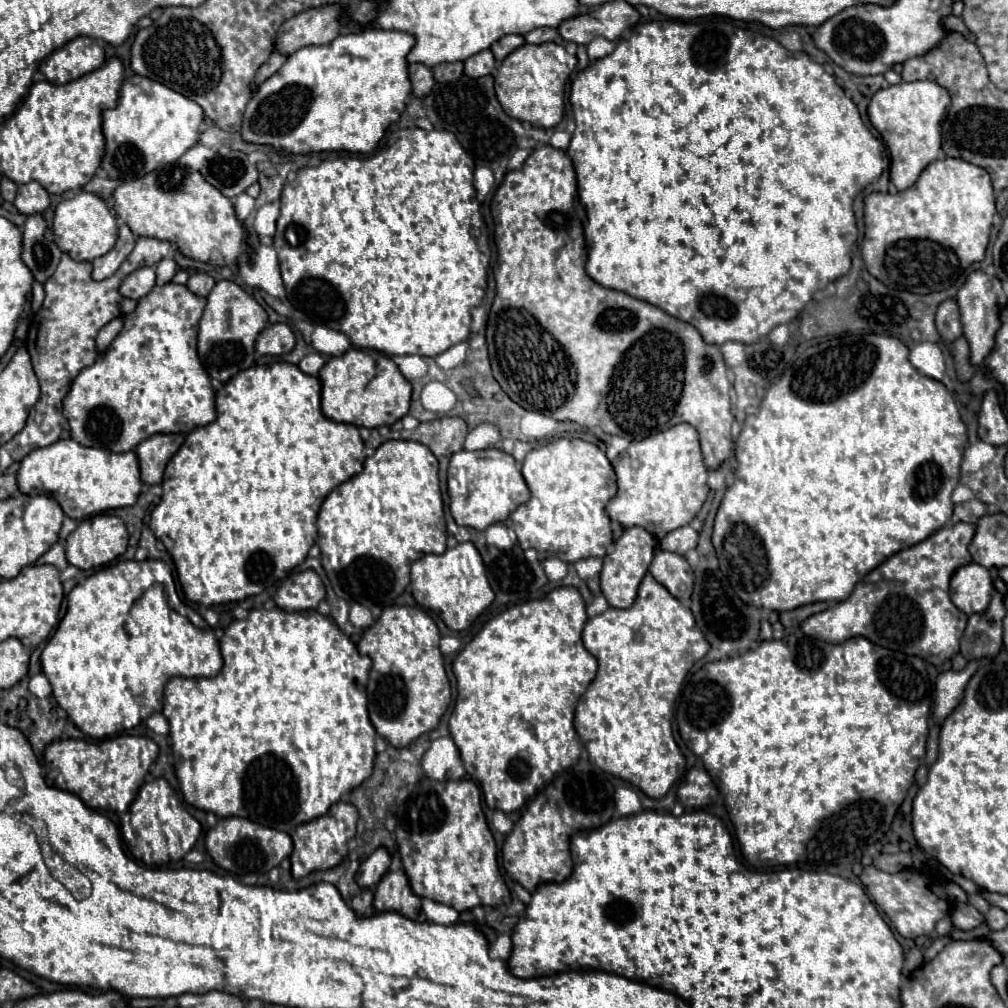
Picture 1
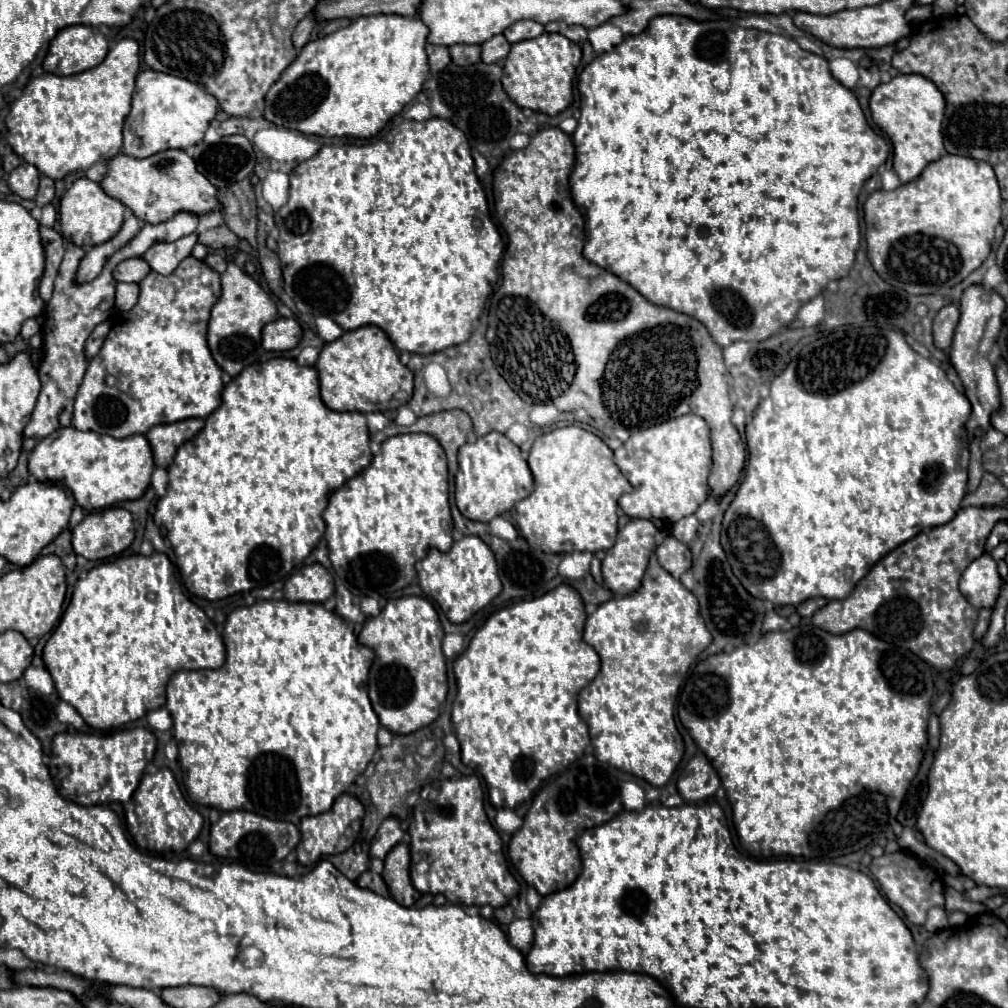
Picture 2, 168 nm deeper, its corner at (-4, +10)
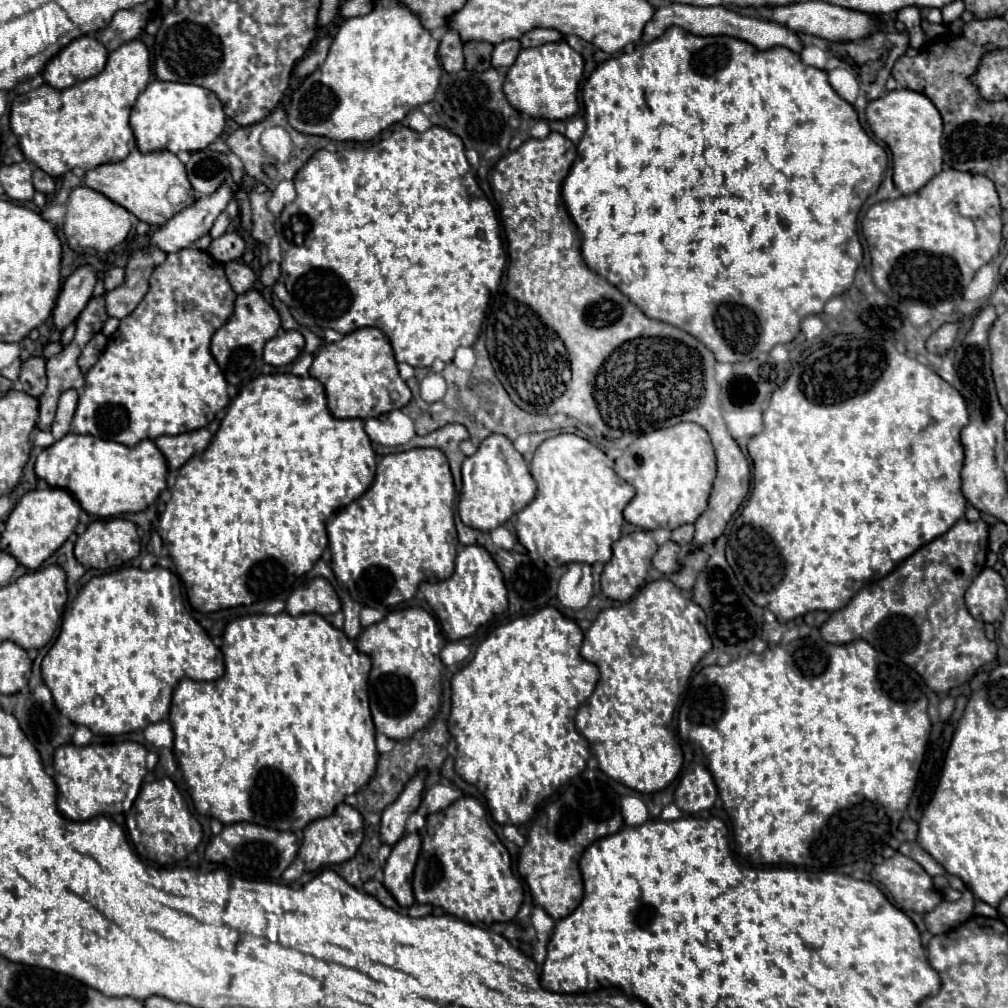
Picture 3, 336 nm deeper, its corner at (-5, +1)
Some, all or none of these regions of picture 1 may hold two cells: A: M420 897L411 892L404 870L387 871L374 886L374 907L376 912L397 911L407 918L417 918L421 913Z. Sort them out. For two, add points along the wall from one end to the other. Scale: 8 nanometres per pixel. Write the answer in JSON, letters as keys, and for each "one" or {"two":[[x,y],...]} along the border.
{"A":"one"}

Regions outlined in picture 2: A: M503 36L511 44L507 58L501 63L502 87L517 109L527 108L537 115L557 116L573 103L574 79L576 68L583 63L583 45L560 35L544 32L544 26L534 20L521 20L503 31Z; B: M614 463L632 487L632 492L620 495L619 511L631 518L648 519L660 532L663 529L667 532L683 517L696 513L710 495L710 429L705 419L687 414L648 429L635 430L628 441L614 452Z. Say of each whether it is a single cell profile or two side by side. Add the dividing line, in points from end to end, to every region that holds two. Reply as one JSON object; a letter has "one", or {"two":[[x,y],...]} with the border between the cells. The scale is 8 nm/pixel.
{"A":{"two":[[543,31],[533,38],[526,38],[511,44]]},"B":"one"}

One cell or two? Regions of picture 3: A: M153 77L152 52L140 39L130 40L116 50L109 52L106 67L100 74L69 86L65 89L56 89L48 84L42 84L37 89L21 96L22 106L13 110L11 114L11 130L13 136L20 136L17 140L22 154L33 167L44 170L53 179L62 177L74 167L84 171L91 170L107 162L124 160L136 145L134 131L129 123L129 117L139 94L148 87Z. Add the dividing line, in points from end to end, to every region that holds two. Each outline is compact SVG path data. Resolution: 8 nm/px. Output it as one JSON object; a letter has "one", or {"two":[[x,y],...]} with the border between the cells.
{"A":"one"}

